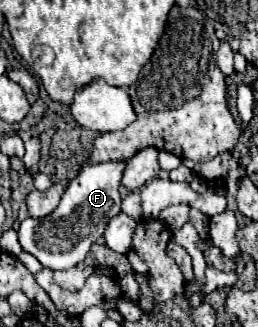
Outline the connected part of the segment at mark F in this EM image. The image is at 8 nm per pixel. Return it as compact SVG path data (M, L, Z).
M124 163L86 165L66 187L60 205L42 219L26 217L18 229L18 241L24 251L34 255L44 267L53 271L70 269L84 261L90 245L98 241L108 221L120 213L120 179Z

